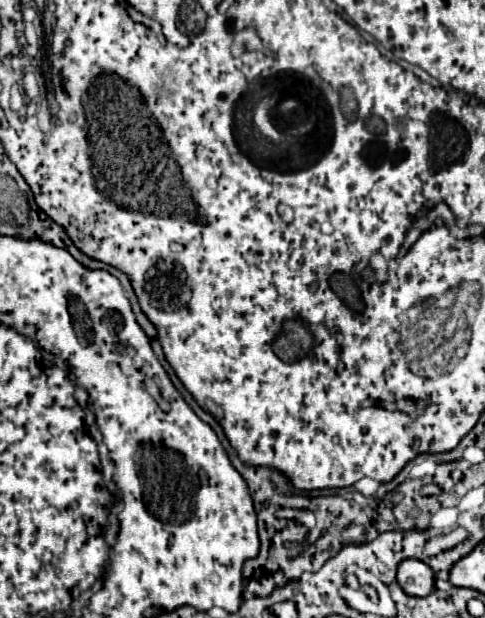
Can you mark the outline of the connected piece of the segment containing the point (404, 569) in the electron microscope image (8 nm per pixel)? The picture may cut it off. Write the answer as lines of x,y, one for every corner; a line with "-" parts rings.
403,560
397,568
397,582
409,596
427,596
435,588
433,570
421,560

